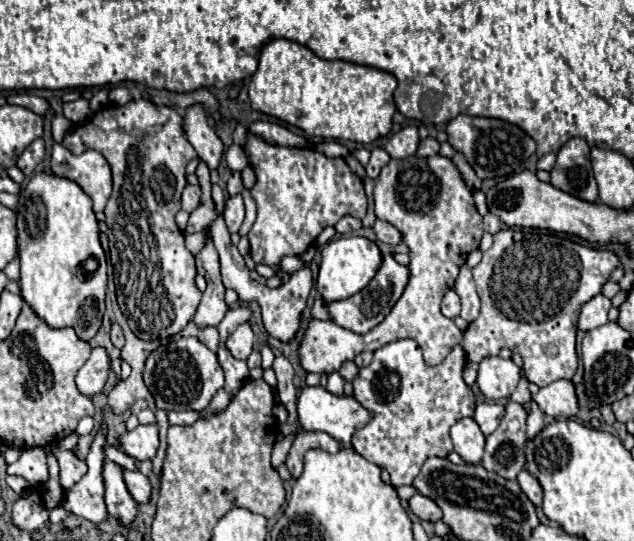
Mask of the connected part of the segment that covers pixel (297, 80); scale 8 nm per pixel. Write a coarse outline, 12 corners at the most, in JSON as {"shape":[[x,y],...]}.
{"shape":[[272,40],[252,108],[306,134],[370,144],[396,78]]}

